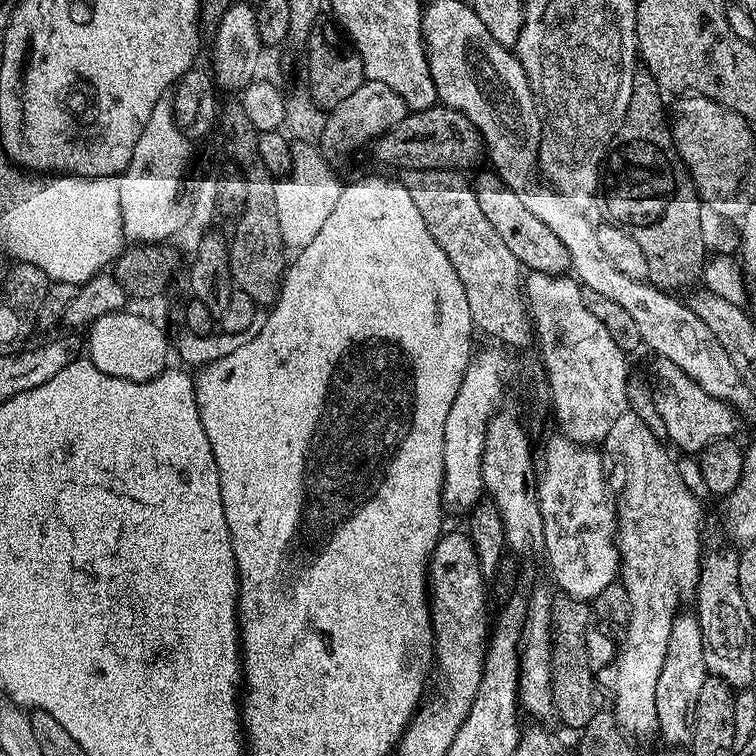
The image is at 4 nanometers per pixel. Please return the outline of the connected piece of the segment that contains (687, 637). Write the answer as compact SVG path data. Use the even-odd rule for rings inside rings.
M677 615L672 621L672 633L668 643L668 657L662 666L662 674L658 678L658 694L656 695L656 713L658 714L658 736L668 746L688 746L692 743L694 726L696 725L696 707L698 694L702 694L702 686L709 676L700 621L695 615Z

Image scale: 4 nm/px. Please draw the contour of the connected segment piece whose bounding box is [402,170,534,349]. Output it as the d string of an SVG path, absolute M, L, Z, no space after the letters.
M456 170L405 171L402 183L410 190L414 206L422 210L422 218L426 218L426 226L430 234L434 234L434 242L446 250L446 258L450 258L450 266L454 266L454 274L458 274L466 290L473 329L493 336L496 339L493 341L509 349L524 348L533 343L534 329L522 291L522 266L518 258L514 258L514 253L502 243L502 238L498 238L486 214L482 214L475 187L460 176L463 175Z

